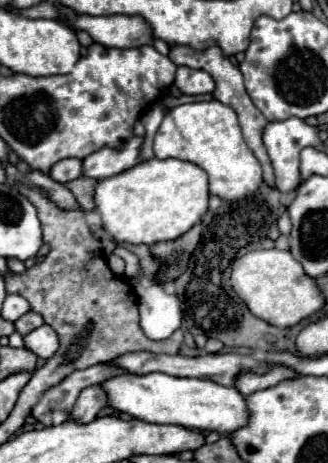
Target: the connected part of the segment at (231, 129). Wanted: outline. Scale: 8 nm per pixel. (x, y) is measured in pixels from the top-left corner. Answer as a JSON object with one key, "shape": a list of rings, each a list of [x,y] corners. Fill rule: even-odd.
{"shape":[[[193,101],[173,107],[161,121],[153,151],[157,159],[183,159],[203,167],[209,175],[211,195],[219,195],[227,201],[241,201],[255,193],[263,183],[263,171],[253,151],[245,145],[237,115],[227,105],[213,101]]]}

